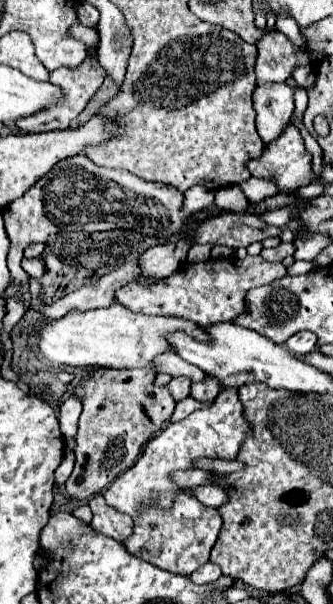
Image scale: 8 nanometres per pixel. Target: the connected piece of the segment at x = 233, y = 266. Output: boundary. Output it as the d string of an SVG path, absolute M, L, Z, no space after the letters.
M248 255L246 259L208 259L204 263L184 265L168 279L128 283L116 291L116 299L134 313L182 317L206 329L216 323L230 323L244 315L248 311L248 291L282 279L284 275L286 267L282 263L268 263L260 255Z

